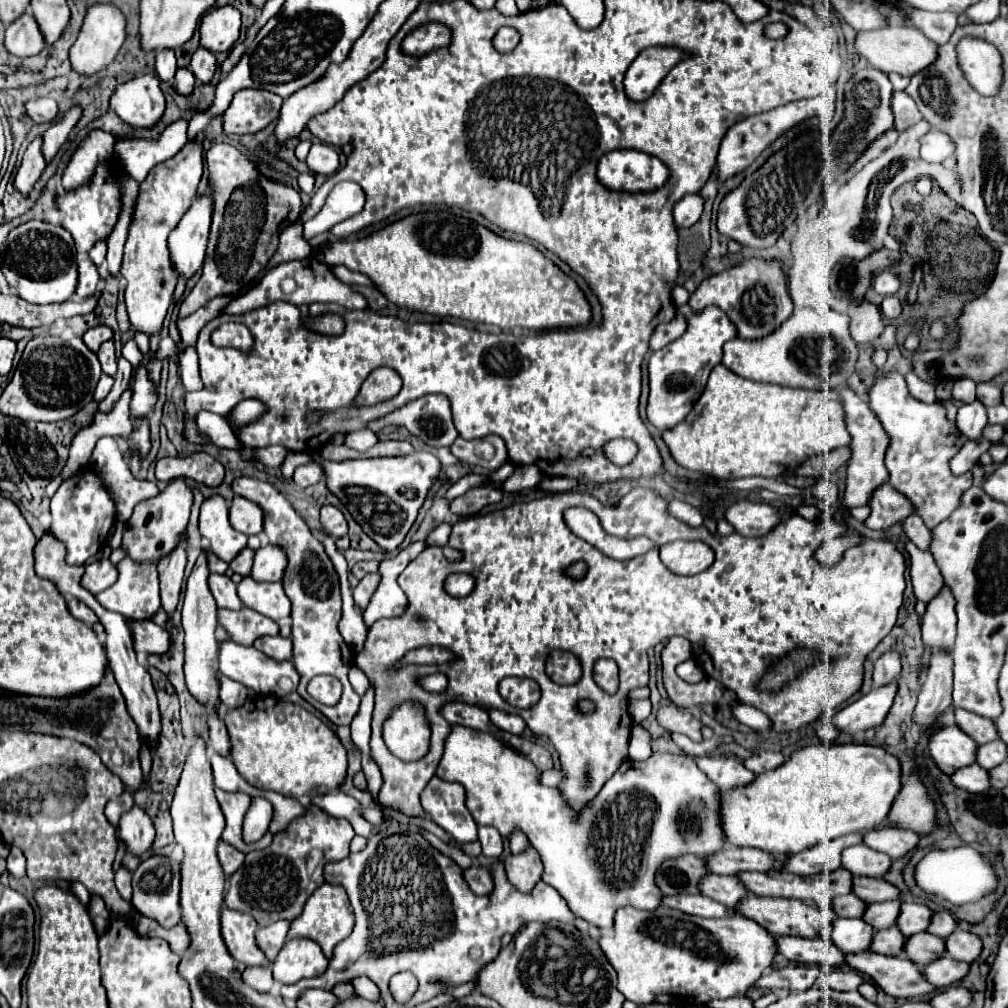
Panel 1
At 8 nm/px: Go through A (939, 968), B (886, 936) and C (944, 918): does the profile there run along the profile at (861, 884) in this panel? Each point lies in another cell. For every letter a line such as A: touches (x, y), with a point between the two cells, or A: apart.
A: apart
B: apart
C: apart

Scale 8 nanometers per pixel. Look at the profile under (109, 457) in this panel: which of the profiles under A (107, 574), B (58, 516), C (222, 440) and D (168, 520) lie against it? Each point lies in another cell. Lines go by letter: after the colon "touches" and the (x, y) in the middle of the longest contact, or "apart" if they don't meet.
A: apart
B: touches (106, 488)
C: apart
D: touches (138, 503)

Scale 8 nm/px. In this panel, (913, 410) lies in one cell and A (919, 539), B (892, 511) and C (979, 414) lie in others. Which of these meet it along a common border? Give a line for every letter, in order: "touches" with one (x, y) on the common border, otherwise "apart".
A: touches (922, 520)
B: touches (903, 495)
C: touches (960, 431)

